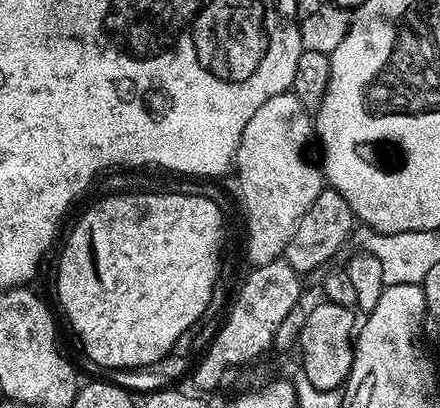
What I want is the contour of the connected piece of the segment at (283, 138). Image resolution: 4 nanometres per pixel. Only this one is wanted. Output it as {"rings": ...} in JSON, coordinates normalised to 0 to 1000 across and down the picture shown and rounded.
{"rings":[[[668,225],[614,235],[614,245],[605,245],[586,275],[577,275],[568,304],[559,304],[559,324],[550,324],[532,390],[532,424],[550,446],[543,493],[555,502],[555,534],[564,542],[564,632],[575,654],[595,652],[643,625],[650,598],[659,598],[659,578],[668,578],[668,559],[677,559],[686,529],[695,529],[714,490],[723,490],[741,461],[730,409],[700,390],[700,346],[711,346],[711,338],[711,282]]]}

